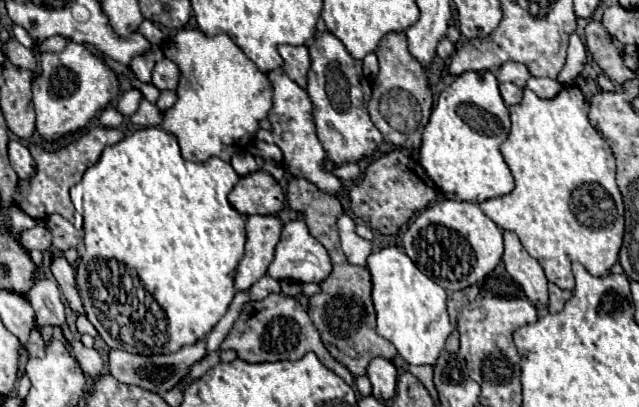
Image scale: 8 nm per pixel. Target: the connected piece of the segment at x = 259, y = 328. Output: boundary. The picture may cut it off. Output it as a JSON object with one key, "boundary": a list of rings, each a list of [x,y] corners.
{"boundary":[[[268,294],[264,300],[250,300],[240,312],[240,318],[234,322],[224,342],[220,344],[220,350],[234,350],[240,360],[252,362],[252,364],[278,362],[278,360],[300,360],[306,352],[316,352],[322,364],[326,364],[332,372],[336,372],[346,384],[350,386],[354,384],[354,376],[350,374],[350,370],[330,356],[308,312],[292,296]]]}

